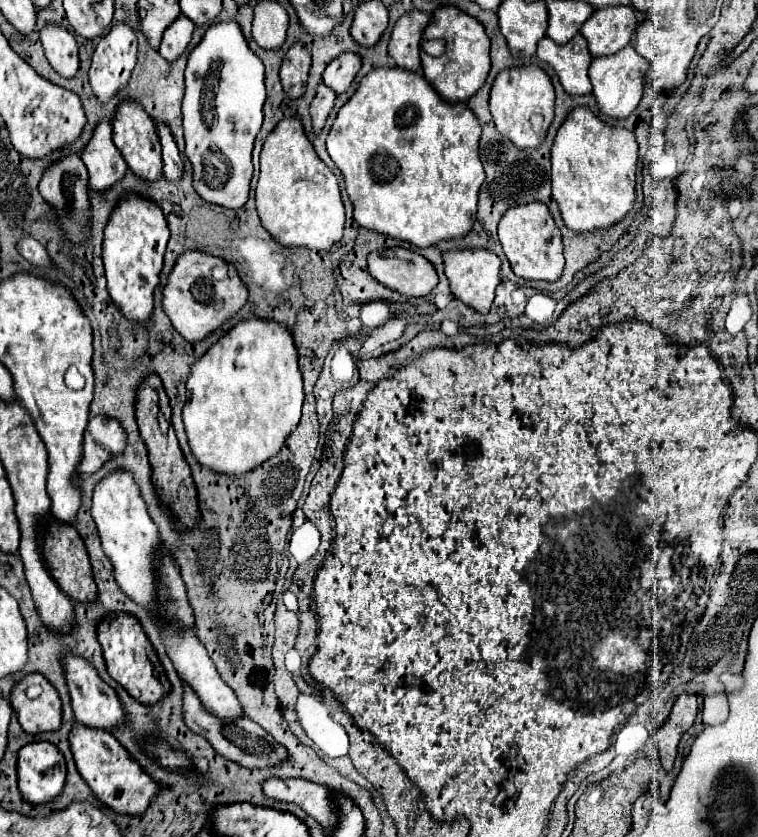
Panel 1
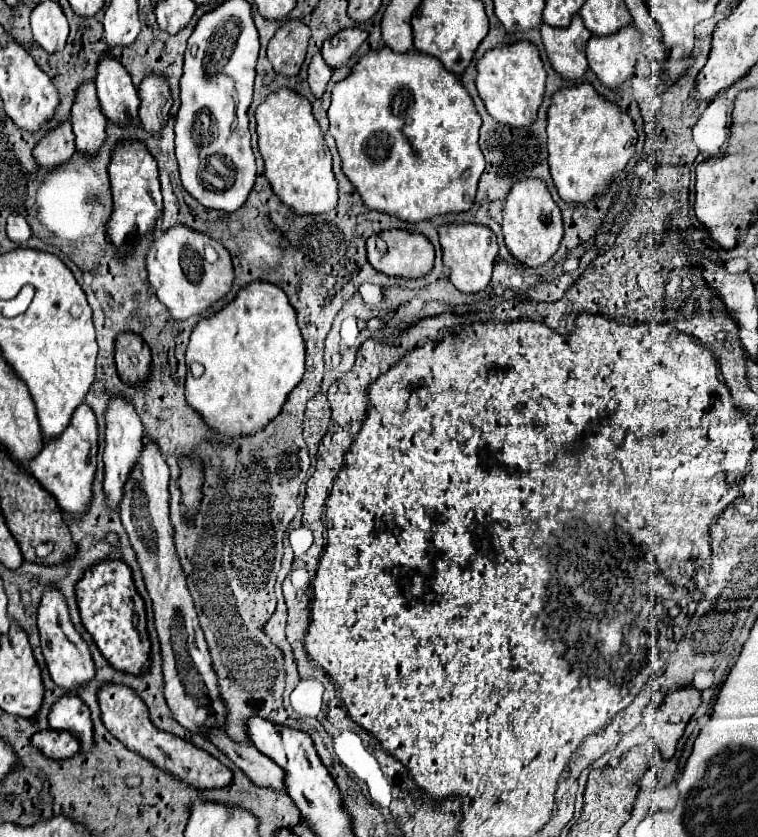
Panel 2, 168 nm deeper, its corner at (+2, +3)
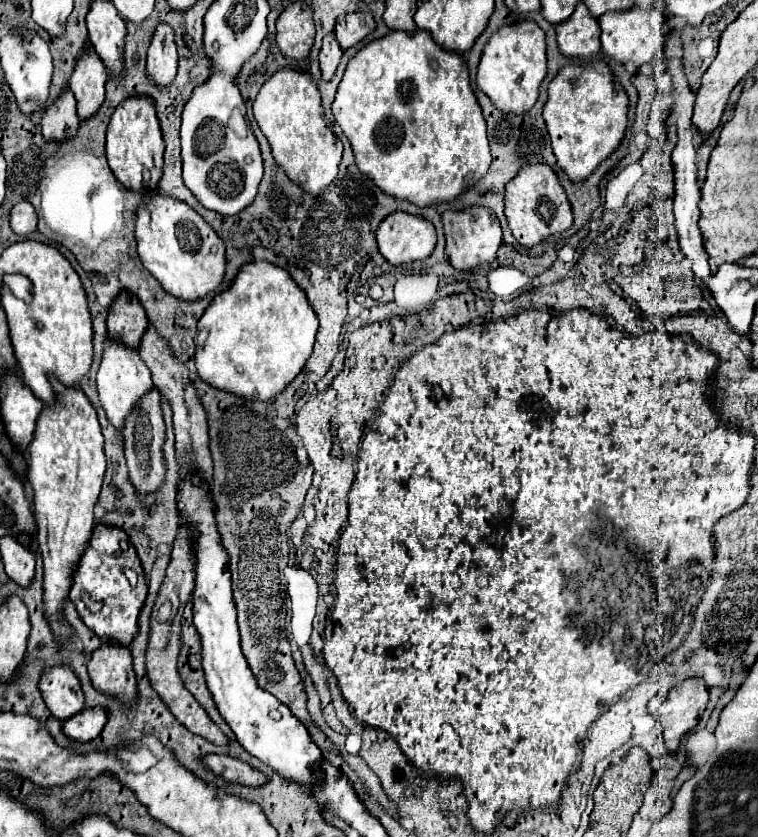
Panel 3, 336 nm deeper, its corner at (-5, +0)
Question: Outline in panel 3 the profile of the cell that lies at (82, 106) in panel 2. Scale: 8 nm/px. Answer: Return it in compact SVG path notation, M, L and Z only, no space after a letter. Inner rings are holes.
M90 47L88 53L84 53L84 57L80 57L80 61L76 63L76 69L70 81L70 89L76 97L80 121L88 121L100 111L106 99L106 91L104 91L106 81L108 81L106 69L100 57L96 57L94 49Z

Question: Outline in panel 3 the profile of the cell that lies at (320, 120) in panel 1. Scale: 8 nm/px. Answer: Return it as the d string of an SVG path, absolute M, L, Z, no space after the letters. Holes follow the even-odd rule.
M328 33L328 37L324 37L322 49L320 49L322 81L330 81L334 77L336 67L340 63L340 57L342 57L342 49L340 49L338 41L334 41L334 33Z

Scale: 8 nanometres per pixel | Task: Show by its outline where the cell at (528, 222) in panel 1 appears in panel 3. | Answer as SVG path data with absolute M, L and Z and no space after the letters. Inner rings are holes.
M526 165L520 173L506 185L506 219L516 241L530 249L546 241L548 237L562 235L572 227L572 209L566 199L556 173L548 165Z

